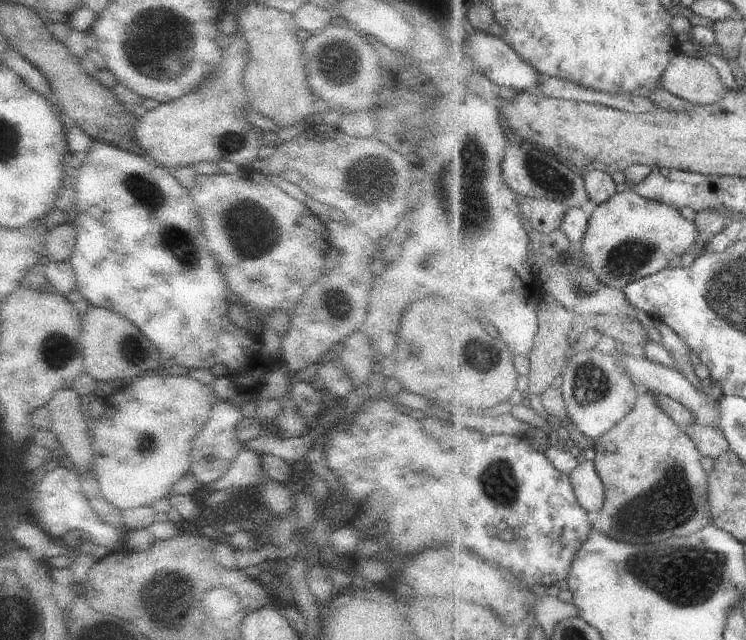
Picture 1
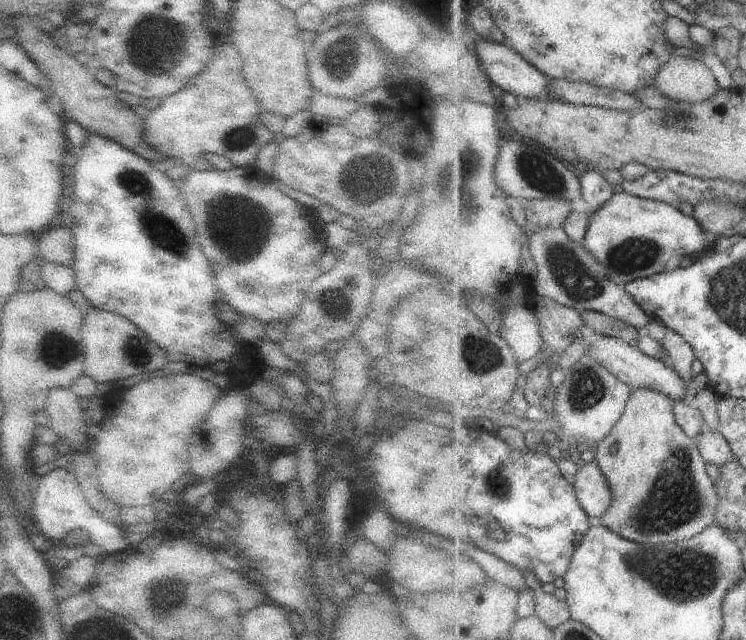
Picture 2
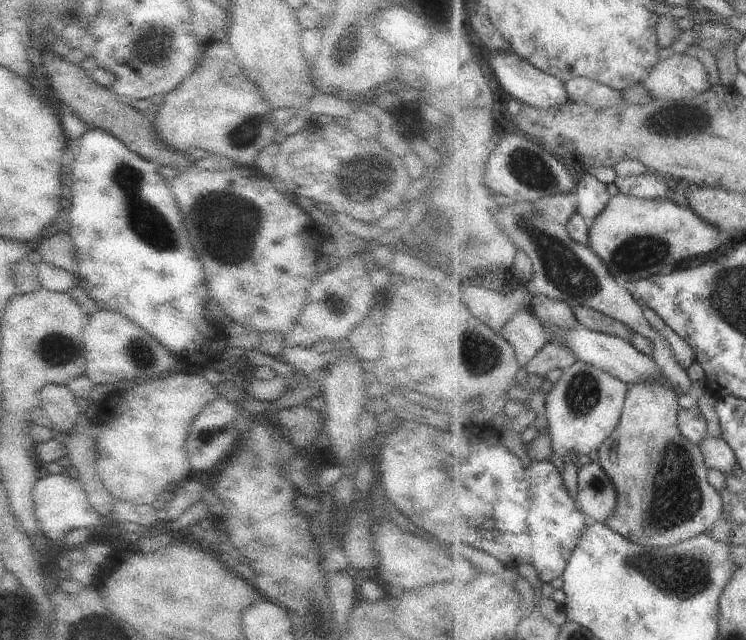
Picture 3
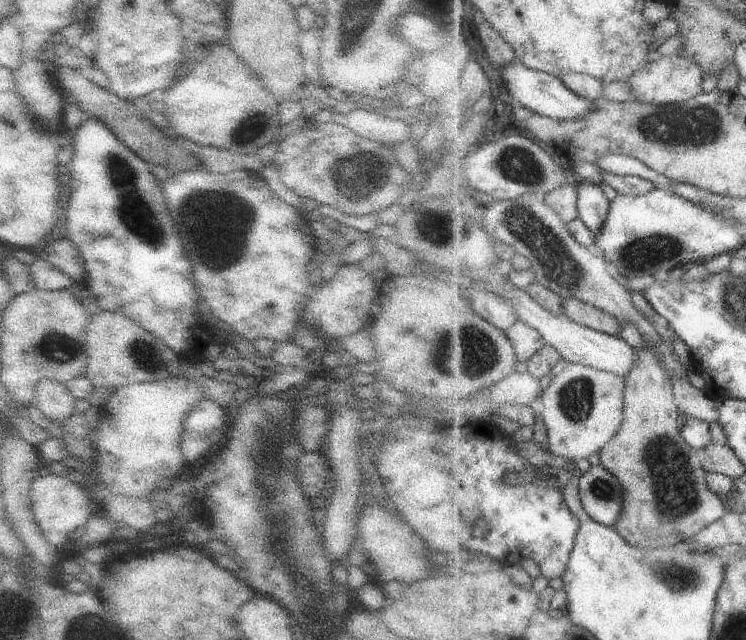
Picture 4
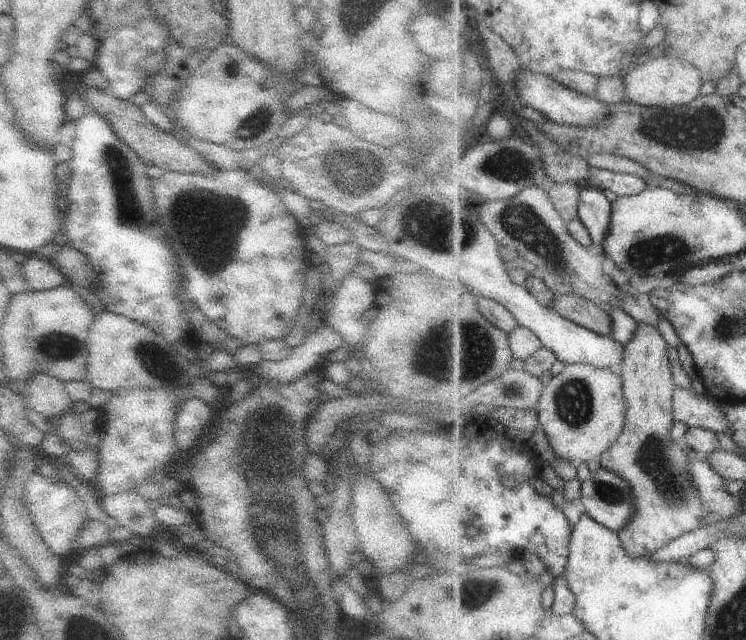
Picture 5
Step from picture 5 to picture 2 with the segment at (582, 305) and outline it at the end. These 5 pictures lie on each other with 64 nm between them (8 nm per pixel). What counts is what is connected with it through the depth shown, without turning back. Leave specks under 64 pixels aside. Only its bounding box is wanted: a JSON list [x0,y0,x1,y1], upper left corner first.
[581,311,643,345]

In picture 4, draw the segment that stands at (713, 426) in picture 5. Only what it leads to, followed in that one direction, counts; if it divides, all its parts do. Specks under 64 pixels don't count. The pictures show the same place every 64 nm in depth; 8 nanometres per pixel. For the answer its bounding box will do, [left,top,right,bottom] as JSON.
[485,194,719,424]

